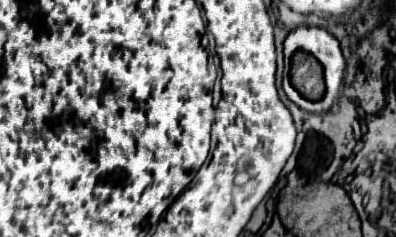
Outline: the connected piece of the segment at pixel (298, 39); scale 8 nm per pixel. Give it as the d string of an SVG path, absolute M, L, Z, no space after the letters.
M299 27L295 31L291 31L285 39L285 59L287 63L291 61L291 57L297 53L297 51L305 51L309 55L313 55L325 69L325 85L327 85L327 93L321 101L307 101L303 99L291 85L285 85L283 83L283 91L287 93L287 97L297 105L301 107L303 111L309 111L309 113L327 113L339 99L341 95L341 89L343 89L343 75L345 75L345 59L343 59L343 53L341 53L341 47L339 47L339 41L327 33L325 29L319 29L319 27Z

